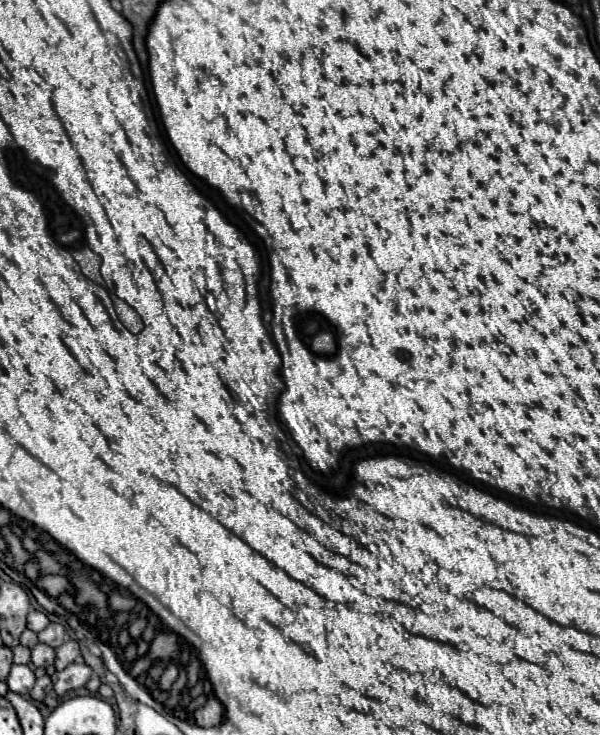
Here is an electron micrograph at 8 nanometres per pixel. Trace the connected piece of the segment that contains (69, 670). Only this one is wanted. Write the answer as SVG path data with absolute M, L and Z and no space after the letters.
M71 663L63 671L57 671L53 675L53 689L55 689L57 695L63 695L63 693L73 691L73 689L79 689L89 681L91 673L93 673L93 669L89 665Z

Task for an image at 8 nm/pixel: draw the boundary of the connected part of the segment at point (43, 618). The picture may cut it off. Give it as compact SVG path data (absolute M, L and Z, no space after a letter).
M31 611L27 615L27 629L35 631L35 633L43 631L47 627L47 623L49 623L49 619L47 619L47 615L43 611Z

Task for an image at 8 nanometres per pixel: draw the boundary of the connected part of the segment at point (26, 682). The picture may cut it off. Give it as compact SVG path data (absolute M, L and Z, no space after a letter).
M13 665L7 677L7 685L11 691L19 695L29 695L29 691L35 685L35 673L31 671L29 665Z

